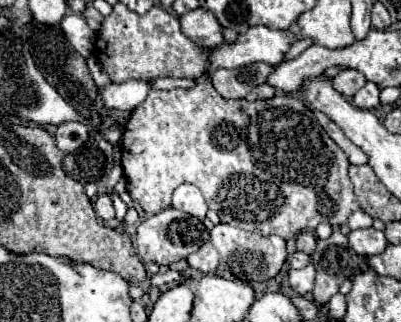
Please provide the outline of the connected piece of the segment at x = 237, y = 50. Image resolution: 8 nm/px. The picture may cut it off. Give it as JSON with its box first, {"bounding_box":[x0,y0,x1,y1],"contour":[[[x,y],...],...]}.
{"bounding_box":[211,26,297,70],"contour":[[[253,26],[245,34],[239,34],[235,44],[225,44],[219,48],[211,48],[211,70],[219,68],[239,68],[253,62],[265,62],[271,66],[277,66],[283,62],[289,48],[297,42],[295,34],[291,30],[271,30],[267,26]]]}

